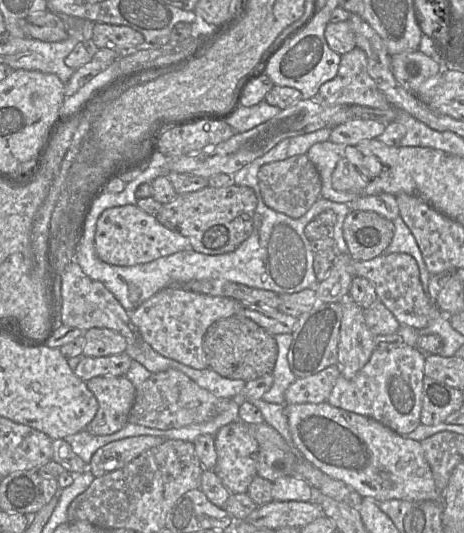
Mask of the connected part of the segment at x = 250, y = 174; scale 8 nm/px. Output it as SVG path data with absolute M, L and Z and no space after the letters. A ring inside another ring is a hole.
M322 128L317 131L284 139L274 146L265 155L245 165L232 175L233 183L253 189L257 198L257 206L253 217L253 231L251 235L233 252L207 255L194 251L184 250L175 254L158 258L154 261L133 266L116 266L103 262L97 256L94 247L96 223L102 212L108 208L124 205L136 205L136 189L142 183L151 183L158 176L164 175L164 168L155 162L139 175L128 182L120 193L104 193L95 201L87 218L84 235L75 249L75 262L90 279L101 282L127 311L132 311L162 289L185 285L197 280L227 280L248 287L268 290L277 294L291 294L315 286L318 282L313 269L314 252L310 241L304 234L306 225L318 214L332 210L336 214L337 222L344 223L349 213L347 203L337 203L324 198L318 198L310 209L300 218L291 217L267 207L261 196L258 185L258 171L264 164L276 162L296 155L307 154L309 148L318 142L329 140L331 128Z

